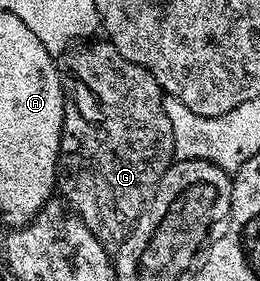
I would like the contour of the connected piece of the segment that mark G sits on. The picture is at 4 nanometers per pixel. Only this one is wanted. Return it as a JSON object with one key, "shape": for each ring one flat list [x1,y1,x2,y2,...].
{"shape":[[87,42,82,46,72,47,63,53,61,57,61,75,63,77,63,125,61,126,61,142,59,143,59,166,57,169,57,188,61,193,62,199,66,201,72,212,79,216,85,222,85,226,89,226,89,230,93,230,93,234,103,247,108,250,118,249,124,238,130,234,131,229,135,227,136,222,141,218,141,214,147,209,148,204,155,198,155,192,159,188,161,178,165,174,165,170,170,168,175,160,175,147,173,146,173,126,169,126,169,118,165,114,165,106,163,105,164,91,160,88,159,83,153,78,153,74,149,74,141,66,137,66,133,62,129,62,129,58,125,58,116,50,109,42,103,44,91,44,95,42]]}

